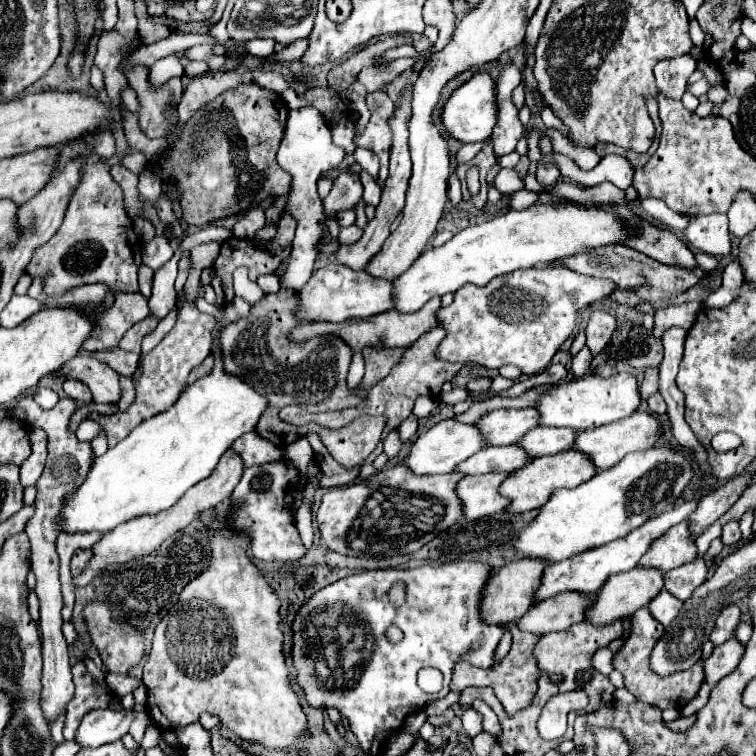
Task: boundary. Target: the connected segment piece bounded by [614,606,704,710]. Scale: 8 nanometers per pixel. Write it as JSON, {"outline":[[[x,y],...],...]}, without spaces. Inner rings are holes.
{"outline":[[[642,606],[634,616],[632,616],[632,636],[626,640],[626,644],[622,646],[622,650],[616,652],[614,656],[614,666],[618,672],[624,674],[624,682],[626,688],[640,700],[646,702],[650,706],[656,706],[660,710],[664,708],[682,708],[682,704],[688,704],[700,690],[702,682],[704,682],[704,660],[700,660],[696,666],[684,670],[684,672],[676,672],[672,676],[658,676],[654,674],[654,670],[650,670],[650,654],[652,654],[652,646],[656,646],[656,642],[662,638],[662,634],[666,632],[664,626],[660,626],[660,622],[656,622],[650,614],[650,610],[646,606]]]}

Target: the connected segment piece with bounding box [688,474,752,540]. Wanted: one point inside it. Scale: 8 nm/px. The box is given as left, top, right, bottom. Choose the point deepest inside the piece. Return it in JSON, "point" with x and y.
{"point":[712,506]}

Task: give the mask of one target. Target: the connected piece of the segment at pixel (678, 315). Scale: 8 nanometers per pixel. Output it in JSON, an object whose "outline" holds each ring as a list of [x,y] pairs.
{"outline":[[[684,302],[684,304],[672,304],[656,310],[654,314],[654,337],[661,338],[664,330],[668,328],[684,328],[690,330],[700,312],[698,302]]]}

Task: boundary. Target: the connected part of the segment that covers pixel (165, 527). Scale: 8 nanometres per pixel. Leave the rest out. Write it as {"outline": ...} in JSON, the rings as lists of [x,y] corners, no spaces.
{"outline":[[[228,448],[224,452],[224,458],[220,458],[220,462],[216,464],[216,470],[208,478],[204,478],[204,482],[198,482],[196,486],[192,486],[172,508],[162,510],[162,512],[152,514],[152,516],[130,520],[128,524],[122,524],[116,530],[104,534],[100,538],[100,542],[96,542],[92,546],[92,560],[88,562],[88,566],[72,580],[74,586],[92,584],[92,580],[98,578],[110,564],[126,564],[130,560],[144,558],[144,556],[158,552],[166,538],[174,536],[176,532],[182,532],[198,514],[202,514],[210,508],[216,508],[218,504],[226,504],[230,500],[232,490],[236,488],[236,482],[240,482],[240,478],[242,478],[242,470],[244,470],[242,460],[238,458],[238,454],[232,448]]]}

